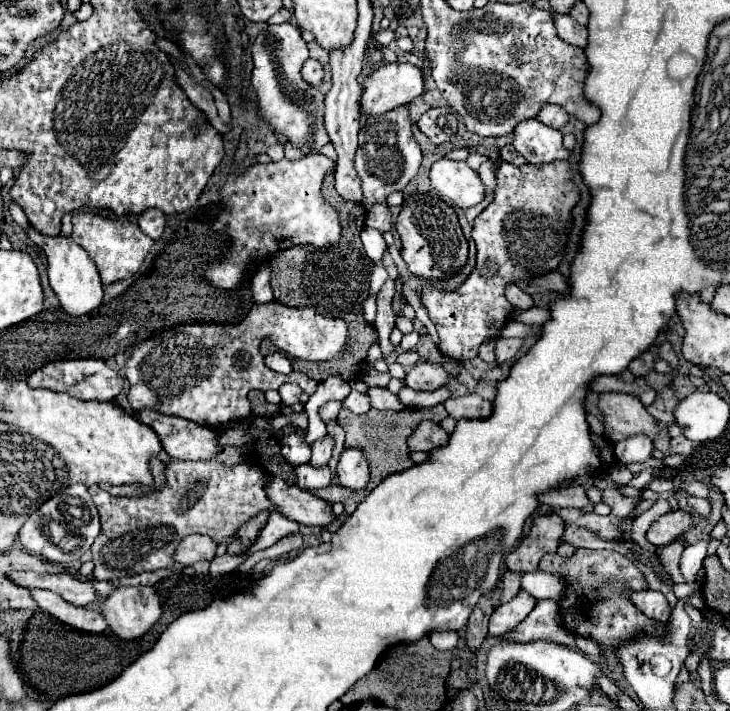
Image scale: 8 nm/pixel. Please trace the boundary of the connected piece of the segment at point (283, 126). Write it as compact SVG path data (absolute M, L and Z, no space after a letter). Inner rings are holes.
M292 23L268 25L252 45L252 59L252 85L258 95L262 117L278 133L288 135L290 141L304 151L304 155L318 153L318 149L328 143L324 129L324 95L308 85L300 75L300 69L308 59L308 47L300 35L300 29Z

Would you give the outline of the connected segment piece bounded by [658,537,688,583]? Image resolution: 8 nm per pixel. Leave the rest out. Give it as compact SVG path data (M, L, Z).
M678 537L674 539L674 543L664 545L662 551L658 553L658 563L666 569L666 573L674 583L684 583L684 577L680 573L680 557L686 547L688 547L688 541L684 537Z

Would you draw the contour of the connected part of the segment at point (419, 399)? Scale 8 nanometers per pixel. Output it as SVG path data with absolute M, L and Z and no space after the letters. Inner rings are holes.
M404 387L398 397L408 407L430 407L436 403L444 403L448 397L452 397L452 389L440 387L436 391L414 391L410 387Z

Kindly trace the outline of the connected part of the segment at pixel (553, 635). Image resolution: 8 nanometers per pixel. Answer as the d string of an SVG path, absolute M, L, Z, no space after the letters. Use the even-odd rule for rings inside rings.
M542 599L536 603L534 611L524 619L524 623L518 627L516 633L508 633L510 639L514 641L534 641L534 639L552 639L558 641L566 647L576 647L574 643L574 635L566 629L562 629L554 615L558 613L558 603L550 601L550 599Z

